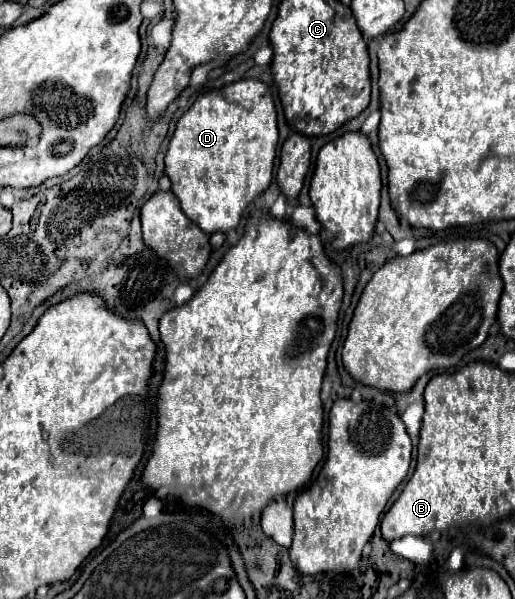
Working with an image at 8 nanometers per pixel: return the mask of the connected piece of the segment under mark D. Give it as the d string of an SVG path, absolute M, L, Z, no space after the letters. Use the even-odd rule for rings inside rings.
M240 79L222 87L220 91L206 93L178 119L176 131L170 139L166 153L166 175L172 181L172 193L178 197L184 215L196 223L204 233L228 233L236 229L246 207L270 185L274 157L278 145L276 107L270 89L258 79Z

